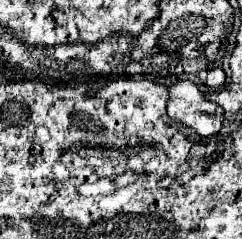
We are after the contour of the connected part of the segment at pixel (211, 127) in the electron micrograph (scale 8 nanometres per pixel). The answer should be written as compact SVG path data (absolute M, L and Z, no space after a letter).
M176 82L170 86L168 114L194 128L200 136L218 134L224 122L224 110L216 102L206 100L194 82Z

